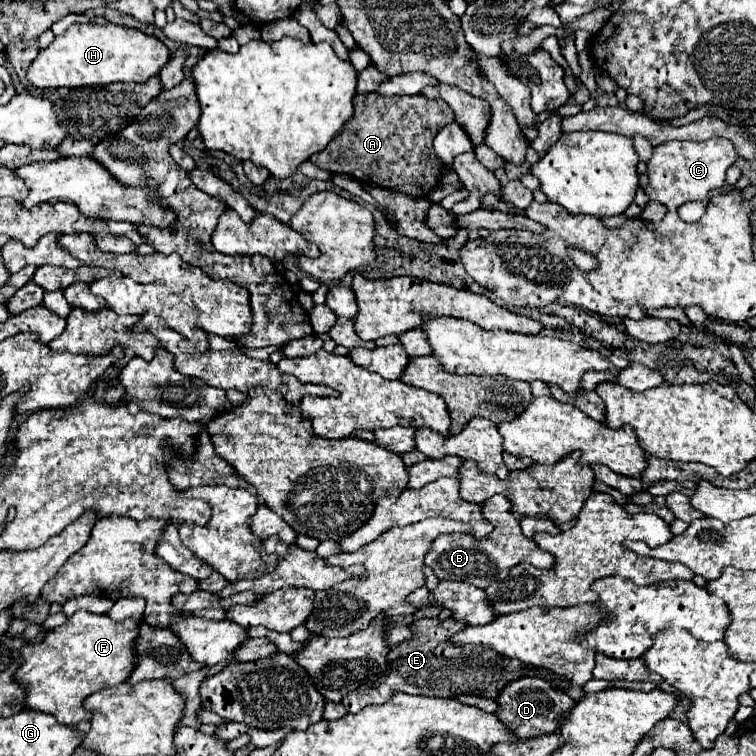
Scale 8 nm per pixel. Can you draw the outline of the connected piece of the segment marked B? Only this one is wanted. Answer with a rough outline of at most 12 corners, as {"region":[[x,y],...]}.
{"region":[[509,498],[481,504],[485,538],[441,534],[425,566],[441,580],[485,588],[521,562],[553,556],[527,538]]}

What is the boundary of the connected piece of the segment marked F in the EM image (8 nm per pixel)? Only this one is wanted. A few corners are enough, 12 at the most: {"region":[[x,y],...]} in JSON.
{"region":[[75,612],[21,648],[25,708],[75,726],[125,682],[139,622]]}

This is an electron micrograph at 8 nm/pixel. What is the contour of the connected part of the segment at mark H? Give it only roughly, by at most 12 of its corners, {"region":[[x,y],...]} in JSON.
{"region":[[73,24],[29,64],[37,88],[145,82],[167,46],[137,28]]}

